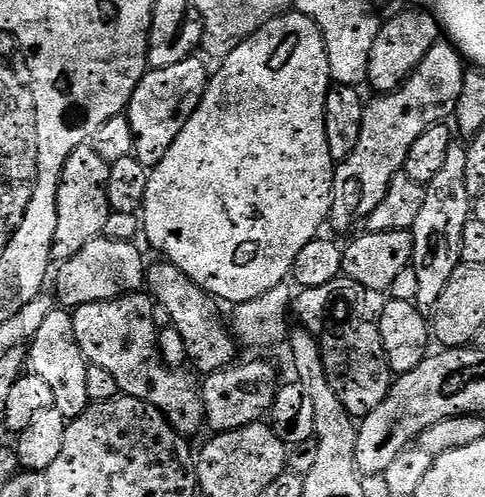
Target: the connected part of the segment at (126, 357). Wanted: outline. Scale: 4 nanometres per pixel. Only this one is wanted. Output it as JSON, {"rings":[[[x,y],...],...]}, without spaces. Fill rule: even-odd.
{"rings":[[[135,292],[73,307],[76,344],[80,344],[80,352],[89,365],[104,368],[104,372],[116,380],[125,397],[147,402],[160,411],[179,434],[191,436],[204,426],[200,382],[189,374],[189,369],[172,372],[171,367],[162,362],[158,354],[159,327],[152,320],[154,305],[149,293]]]}

